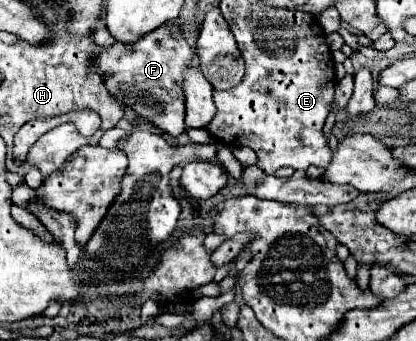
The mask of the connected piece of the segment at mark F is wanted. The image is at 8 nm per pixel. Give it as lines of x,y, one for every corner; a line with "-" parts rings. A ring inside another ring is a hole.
161,26
143,36
133,48
115,42
111,48
103,48
97,66
103,70
107,90
135,112
143,122
151,122
177,138
185,132
185,96
183,96
183,72
191,64
191,48
185,40
175,40
177,26

